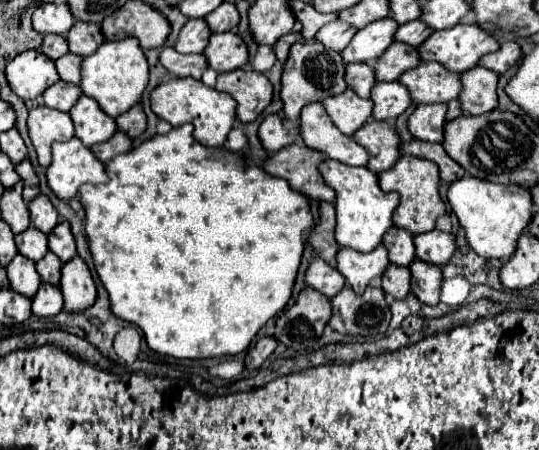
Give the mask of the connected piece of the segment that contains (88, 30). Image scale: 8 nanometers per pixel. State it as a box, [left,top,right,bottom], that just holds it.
[66,22,104,58]

